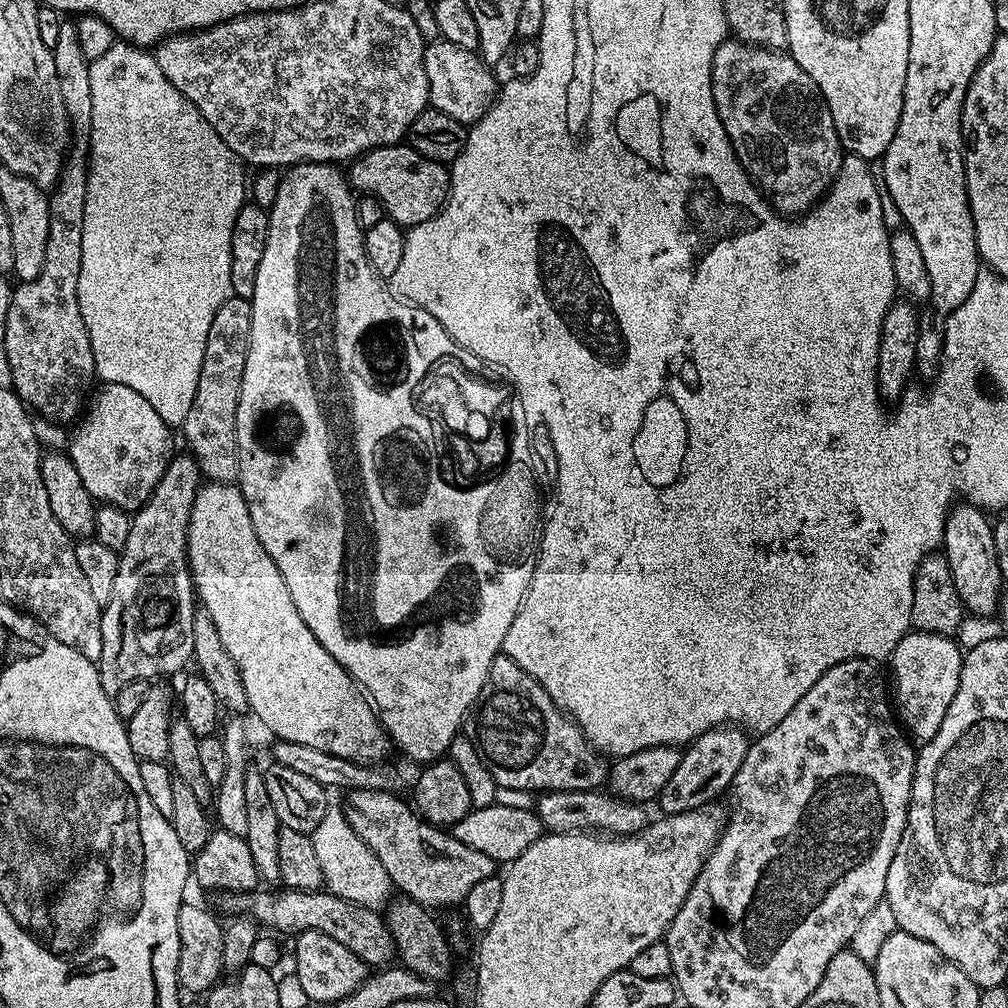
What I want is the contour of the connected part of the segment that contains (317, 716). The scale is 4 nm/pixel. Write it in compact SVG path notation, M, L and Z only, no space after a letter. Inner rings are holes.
M205 483L194 498L188 523L188 568L192 572L192 586L203 611L218 626L218 635L230 650L230 658L242 674L251 715L256 715L276 740L302 742L338 754L355 764L379 764L390 749L388 733L380 724L380 717L367 695L352 675L334 658L302 622L302 614L286 590L286 582L270 554L264 552L258 534L250 522L246 498L235 483Z

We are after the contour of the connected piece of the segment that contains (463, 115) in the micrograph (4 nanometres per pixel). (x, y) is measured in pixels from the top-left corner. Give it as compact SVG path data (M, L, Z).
M443 38L433 40L425 47L424 65L428 83L428 103L439 112L450 114L466 126L477 124L496 100L498 79L491 67L475 51L462 49Z

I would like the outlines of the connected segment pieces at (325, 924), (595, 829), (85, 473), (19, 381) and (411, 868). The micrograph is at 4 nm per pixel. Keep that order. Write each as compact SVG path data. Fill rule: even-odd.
M264 890L260 892L237 892L223 897L224 908L228 914L247 914L257 925L268 930L292 932L299 934L306 930L318 930L318 934L327 934L334 942L342 942L346 950L358 954L362 962L369 966L388 966L397 955L396 943L388 929L387 919L377 909L358 906L354 902L346 902L346 898L338 898L327 890L318 892L294 892L291 890Z
M586 790L545 791L541 796L535 801L534 811L548 832L586 832L591 830L593 833L609 836L633 836L636 832L647 828L650 823L647 807L633 804L630 800L619 799L606 790L595 792L587 792Z
M101 383L100 390L88 404L84 422L71 433L69 437L68 453L74 462L75 469L81 475L82 484L90 491L92 498L99 503L116 505L127 512L134 512L148 500L154 486L162 478L165 468L172 457L170 446L171 427L162 422L158 412L143 398L135 393L130 386L121 383Z
M76 146L69 147L64 166L60 169L60 178L48 196L50 234L46 238L46 260L42 262L42 270L36 278L17 283L11 289L6 310L6 334L2 337L2 347L6 350L12 371L12 391L33 413L40 412L36 414L43 419L57 422L69 422L76 415L81 415L86 404L84 391L96 376L86 322L82 322L82 310L78 310L78 274L82 272L82 214L86 206L88 183L88 156L85 149L83 152Z
M354 790L347 793L349 808L345 807L345 818L354 826L354 834L370 846L374 858L382 862L386 874L392 880L392 887L397 893L406 895L414 902L418 902L423 908L437 910L436 908L448 908L451 904L463 905L466 894L470 889L483 882L484 879L497 875L498 864L479 850L471 849L458 838L452 836L451 831L443 827L430 824L411 803L408 804L394 792L382 792L376 790Z

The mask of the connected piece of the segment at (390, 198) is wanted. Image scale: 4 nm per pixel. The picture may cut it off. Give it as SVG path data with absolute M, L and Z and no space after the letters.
M407 143L391 144L385 148L355 157L351 161L350 183L357 193L376 199L383 215L407 230L434 218L448 201L449 169L434 162Z

